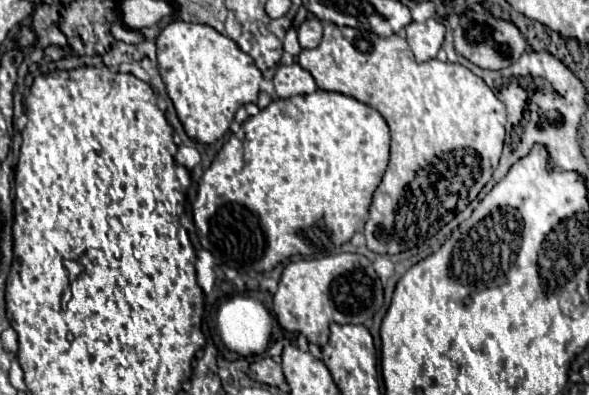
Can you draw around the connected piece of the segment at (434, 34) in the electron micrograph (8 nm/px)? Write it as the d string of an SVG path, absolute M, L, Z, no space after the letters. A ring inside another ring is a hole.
M427 19L425 23L409 23L407 25L407 43L415 53L417 63L429 61L437 57L437 51L443 45L445 25L437 19Z

